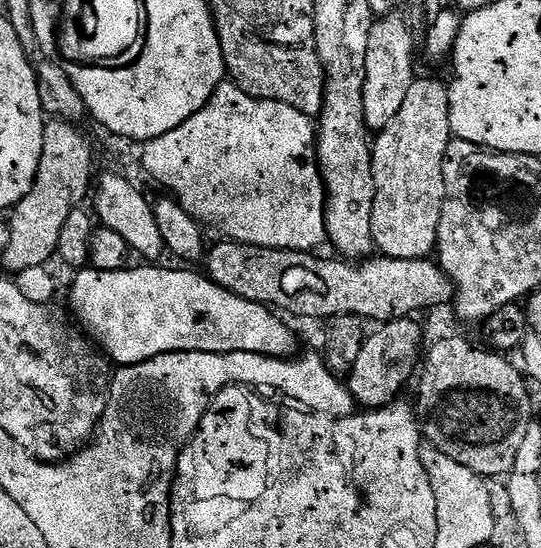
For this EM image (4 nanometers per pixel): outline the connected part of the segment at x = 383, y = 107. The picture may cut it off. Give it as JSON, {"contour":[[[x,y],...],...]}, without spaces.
{"contour":[[[383,16],[372,25],[371,35],[369,36],[369,52],[365,52],[365,120],[367,121],[368,131],[378,132],[386,130],[389,124],[393,124],[397,112],[401,112],[401,104],[405,104],[405,95],[409,93],[409,88],[415,83],[417,71],[415,71],[415,38],[411,35],[411,30],[399,19],[399,16]]]}

